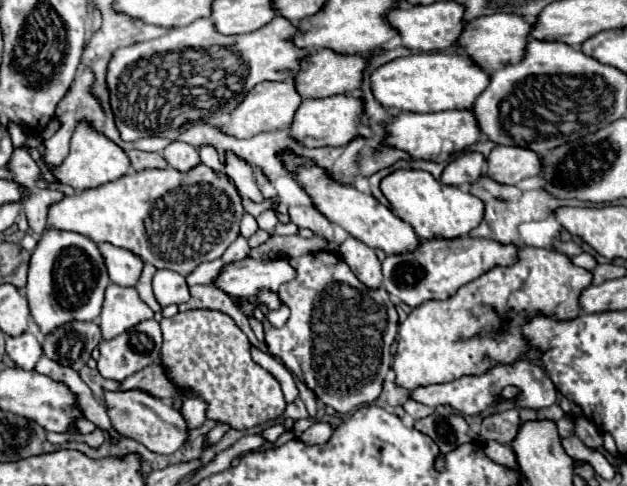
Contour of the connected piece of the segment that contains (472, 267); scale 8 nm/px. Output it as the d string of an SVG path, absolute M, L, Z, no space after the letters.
M431 238L421 240L413 252L391 254L383 260L383 286L391 296L397 296L407 306L415 308L427 300L447 300L461 286L477 280L495 266L513 266L519 260L517 244L501 244L487 238Z

